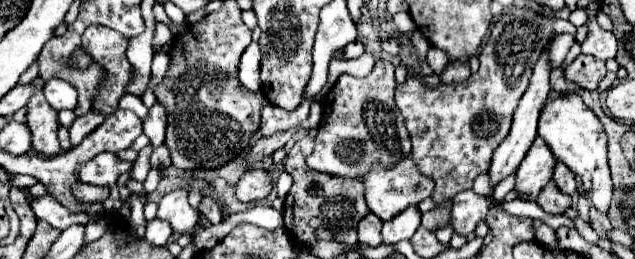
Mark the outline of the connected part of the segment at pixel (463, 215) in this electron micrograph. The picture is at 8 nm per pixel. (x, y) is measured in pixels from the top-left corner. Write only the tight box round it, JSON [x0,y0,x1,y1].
[452,189,492,236]

